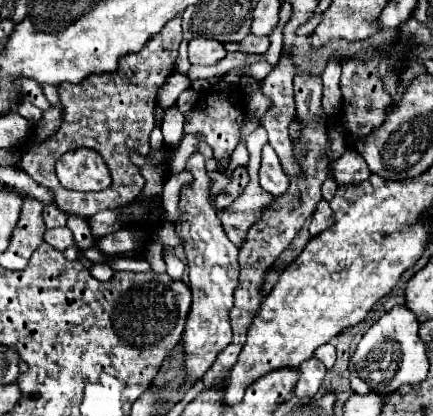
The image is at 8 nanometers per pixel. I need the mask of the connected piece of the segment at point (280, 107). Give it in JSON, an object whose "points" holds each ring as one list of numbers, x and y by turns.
{"points":[[284,56,276,68,264,78,262,92,272,98,272,108,260,118,260,124,268,132,270,146,276,150,284,172,294,172,294,152,292,152,292,140,288,134,288,124,296,114,294,108,294,90,292,90,292,78,296,74,294,62]]}

